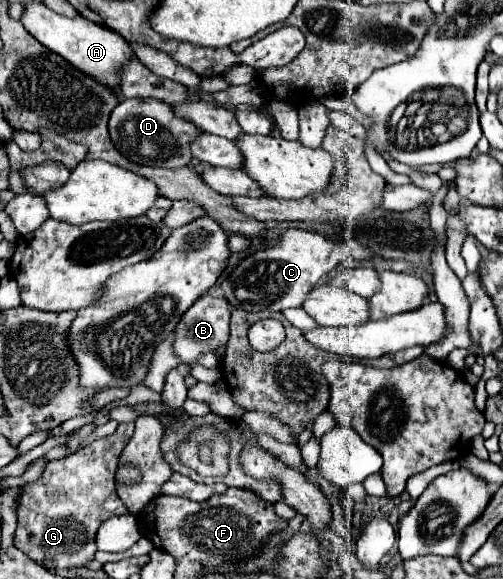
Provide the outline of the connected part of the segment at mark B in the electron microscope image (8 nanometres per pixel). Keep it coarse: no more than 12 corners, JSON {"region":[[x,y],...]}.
{"region":[[205,294],[181,316],[173,350],[181,364],[227,346],[229,304]]}

